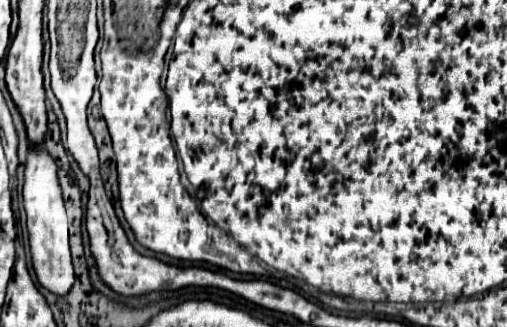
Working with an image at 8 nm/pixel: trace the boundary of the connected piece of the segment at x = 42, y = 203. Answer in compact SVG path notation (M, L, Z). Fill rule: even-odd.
M31 147L27 155L27 169L25 169L25 185L23 185L23 199L27 211L27 231L29 231L29 245L31 245L31 263L37 275L37 281L47 291L65 297L73 287L75 273L73 261L69 253L69 221L61 197L61 187L57 179L57 165L47 153L45 147Z

